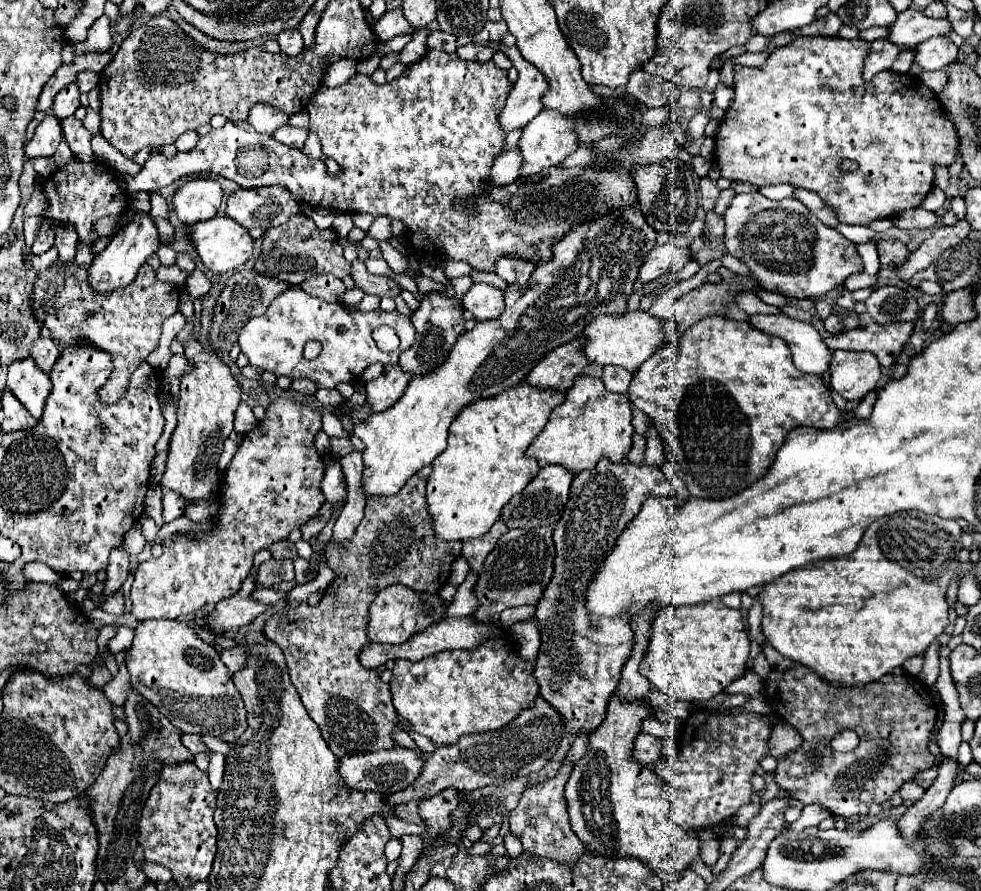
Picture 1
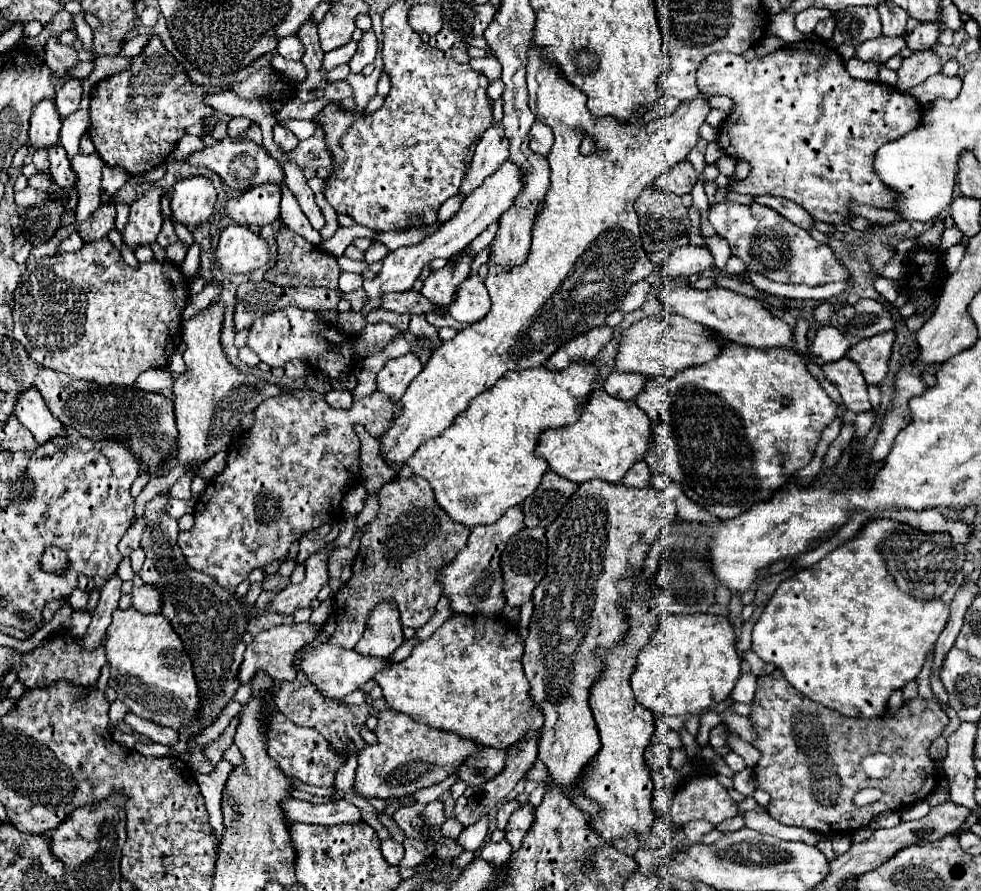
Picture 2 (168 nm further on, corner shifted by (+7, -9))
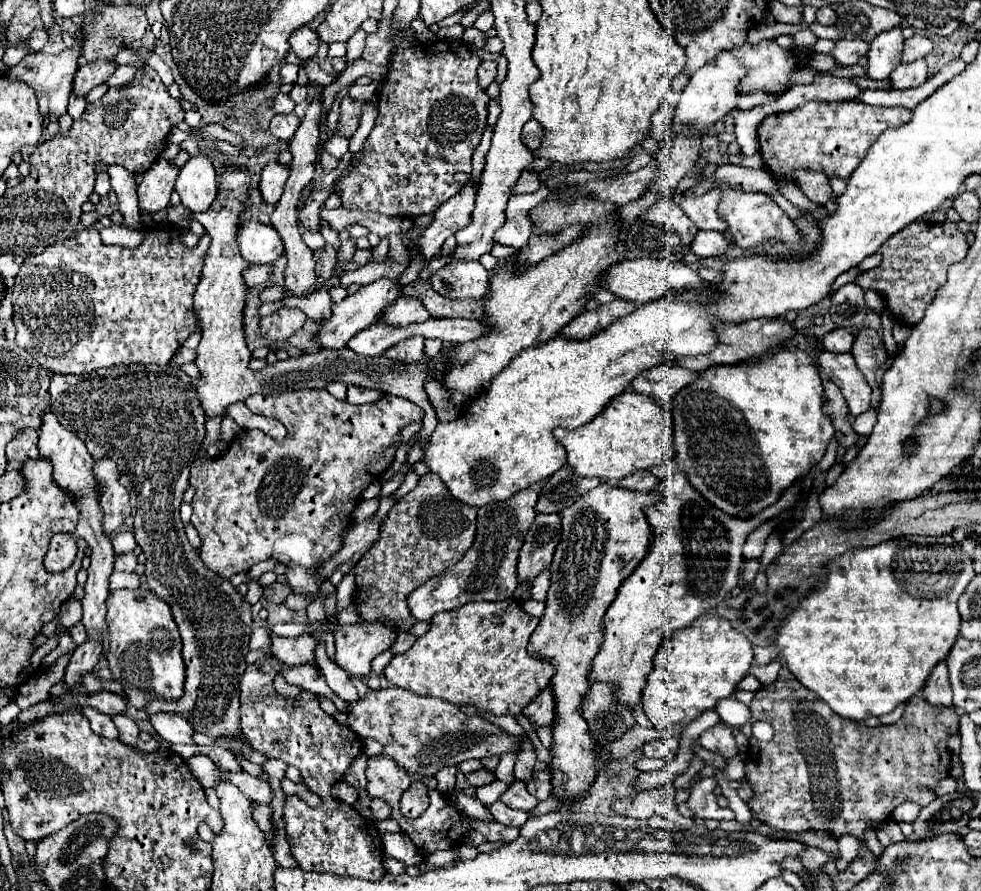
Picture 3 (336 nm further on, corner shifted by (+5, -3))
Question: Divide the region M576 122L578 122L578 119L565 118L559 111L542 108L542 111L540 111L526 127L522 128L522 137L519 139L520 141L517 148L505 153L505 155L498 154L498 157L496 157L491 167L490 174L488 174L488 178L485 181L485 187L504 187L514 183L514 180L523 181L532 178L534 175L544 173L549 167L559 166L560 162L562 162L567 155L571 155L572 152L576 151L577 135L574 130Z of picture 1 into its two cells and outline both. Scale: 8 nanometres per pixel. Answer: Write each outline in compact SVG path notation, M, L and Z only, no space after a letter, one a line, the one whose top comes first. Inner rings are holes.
M542 108L542 111L522 128L522 137L517 149L523 159L518 175L518 181L542 174L549 167L559 166L567 155L571 155L577 148L577 135L574 130L578 119L565 118L559 111Z
M517 148L505 153L505 155L498 154L485 181L485 187L497 188L514 183L514 180L518 180L522 164L523 159Z

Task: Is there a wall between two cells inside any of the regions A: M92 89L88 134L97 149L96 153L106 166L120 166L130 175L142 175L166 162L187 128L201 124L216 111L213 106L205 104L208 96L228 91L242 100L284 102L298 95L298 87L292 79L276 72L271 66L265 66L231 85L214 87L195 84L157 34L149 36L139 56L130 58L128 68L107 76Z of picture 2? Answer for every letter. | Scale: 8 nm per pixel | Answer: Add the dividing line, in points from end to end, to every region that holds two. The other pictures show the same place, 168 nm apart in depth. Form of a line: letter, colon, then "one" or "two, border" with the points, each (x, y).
A: one

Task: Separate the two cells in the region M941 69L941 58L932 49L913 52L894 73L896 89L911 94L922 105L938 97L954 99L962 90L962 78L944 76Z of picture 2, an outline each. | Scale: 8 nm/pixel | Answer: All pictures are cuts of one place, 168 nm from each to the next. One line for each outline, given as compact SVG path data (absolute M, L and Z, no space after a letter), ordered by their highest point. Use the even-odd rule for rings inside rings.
M932 49L913 52L911 56L903 58L900 68L894 73L896 89L908 93L908 90L924 83L931 76L940 74L941 69L941 58Z
M940 73L931 76L924 83L912 88L912 90L908 90L908 93L914 96L919 104L924 105L935 101L938 97L944 97L946 100L954 99L961 90L962 78L959 75L949 78Z

